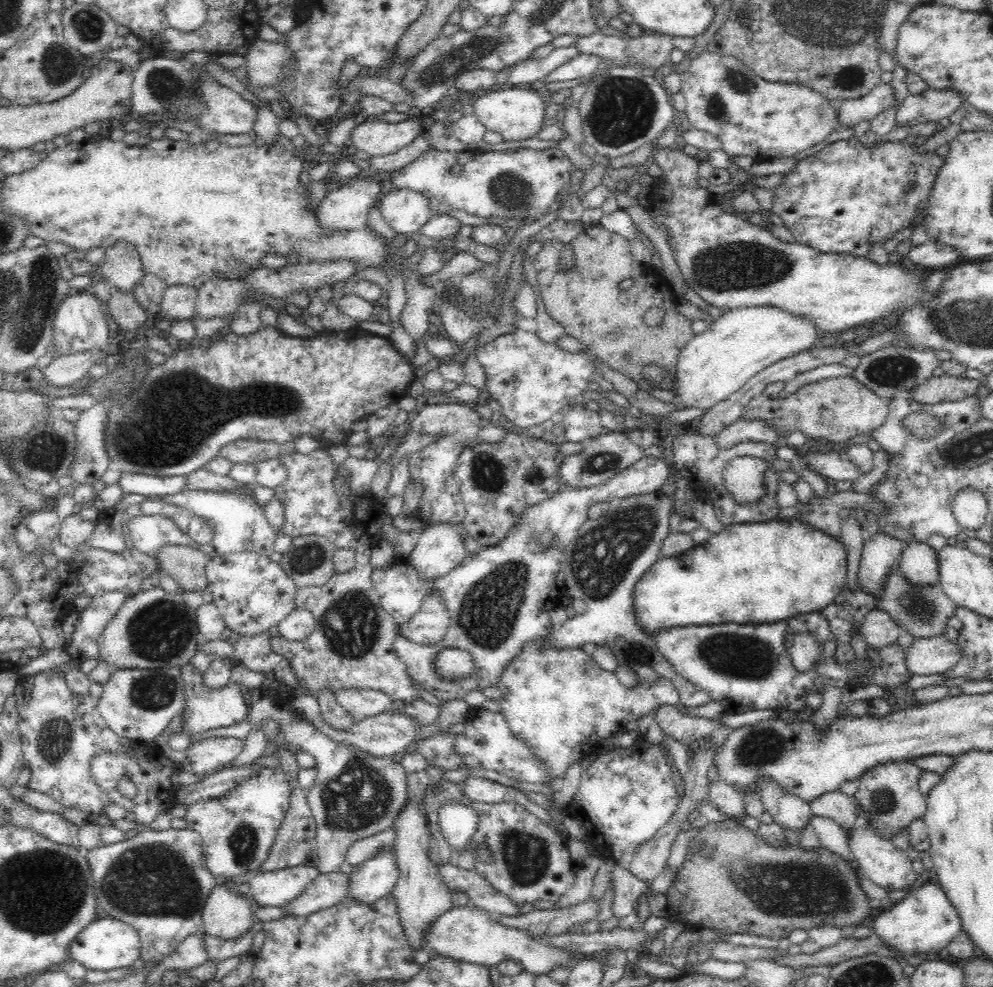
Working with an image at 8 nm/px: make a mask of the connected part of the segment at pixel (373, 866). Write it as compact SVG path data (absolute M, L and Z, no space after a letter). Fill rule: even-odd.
M381 849L374 857L356 865L349 874L349 898L356 903L373 904L392 892L399 877L394 850Z

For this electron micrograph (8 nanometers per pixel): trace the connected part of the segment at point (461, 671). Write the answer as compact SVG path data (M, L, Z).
M442 648L434 660L432 667L438 679L465 679L477 669L473 656L461 648Z

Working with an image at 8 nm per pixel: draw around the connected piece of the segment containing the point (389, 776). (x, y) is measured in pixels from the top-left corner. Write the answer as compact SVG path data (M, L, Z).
M246 687L250 702L246 720L251 730L244 737L244 748L239 756L225 765L225 768L245 766L264 754L268 744L266 733L261 722L274 720L280 729L280 737L284 743L296 745L311 754L316 765L315 784L308 789L307 802L317 825L316 842L320 863L317 869L320 873L331 873L339 870L344 862L348 848L359 839L383 832L392 827L392 823L405 808L409 800L407 792L406 770L392 757L372 756L353 744L336 742L334 738L323 735L314 725L299 713L286 711L274 700L265 695L260 688Z

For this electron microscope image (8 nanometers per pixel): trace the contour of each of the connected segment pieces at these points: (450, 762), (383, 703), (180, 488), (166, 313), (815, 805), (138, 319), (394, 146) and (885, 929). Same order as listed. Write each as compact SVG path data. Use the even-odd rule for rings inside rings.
M442 730L416 741L414 746L415 750L424 756L429 766L455 770L464 764L460 755L453 750L454 743L455 734Z
M348 689L335 694L337 703L354 721L384 712L392 704L386 693L374 689Z
M123 473L117 484L123 488L124 494L143 494L149 498L172 496L188 490L187 475L152 476L150 474Z
M184 284L167 286L157 312L170 320L186 320L195 314L196 304L196 288Z
M836 790L822 794L808 804L813 816L830 818L840 823L846 833L850 833L861 822L851 800L844 792Z
M116 288L112 289L112 296L107 303L112 320L122 331L134 331L144 326L149 315L138 306L132 293L122 294Z
M415 115L403 121L390 123L359 121L351 131L357 150L371 157L386 156L407 147L414 139L426 133L427 120Z
M924 883L912 890L903 900L896 902L890 910L882 912L871 923L873 933L885 944L901 954L920 954L944 948L963 931L962 920L944 889L934 883Z

